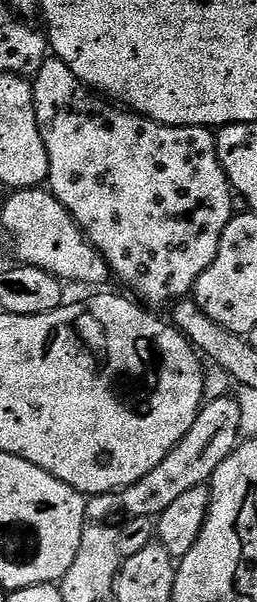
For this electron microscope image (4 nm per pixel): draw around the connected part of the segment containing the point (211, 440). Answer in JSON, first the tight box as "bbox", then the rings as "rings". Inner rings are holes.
{"bbox":[121,398,241,517],"rings":[[[208,398],[199,409],[197,421],[193,421],[193,429],[177,441],[177,445],[153,469],[153,473],[145,473],[141,481],[132,487],[125,487],[121,492],[123,507],[128,516],[149,515],[157,517],[169,509],[169,504],[177,497],[182,497],[188,489],[197,489],[210,484],[213,473],[217,473],[217,465],[225,461],[235,452],[241,442],[241,405],[238,398],[211,399]]]}

